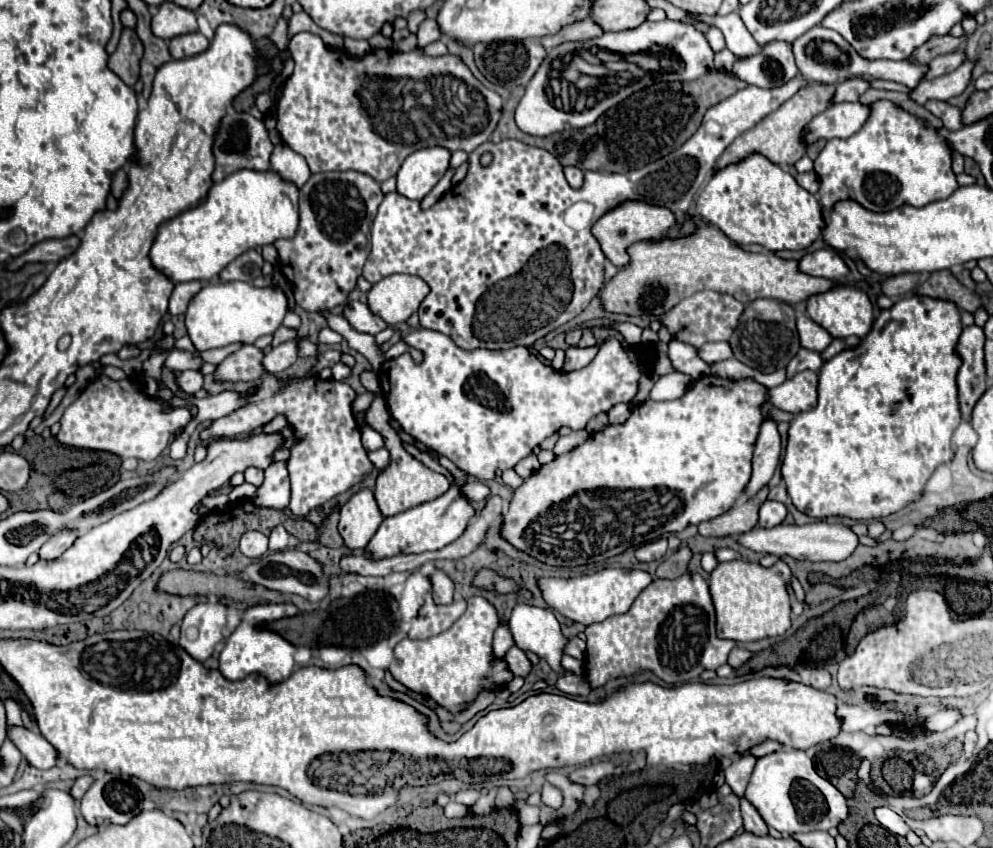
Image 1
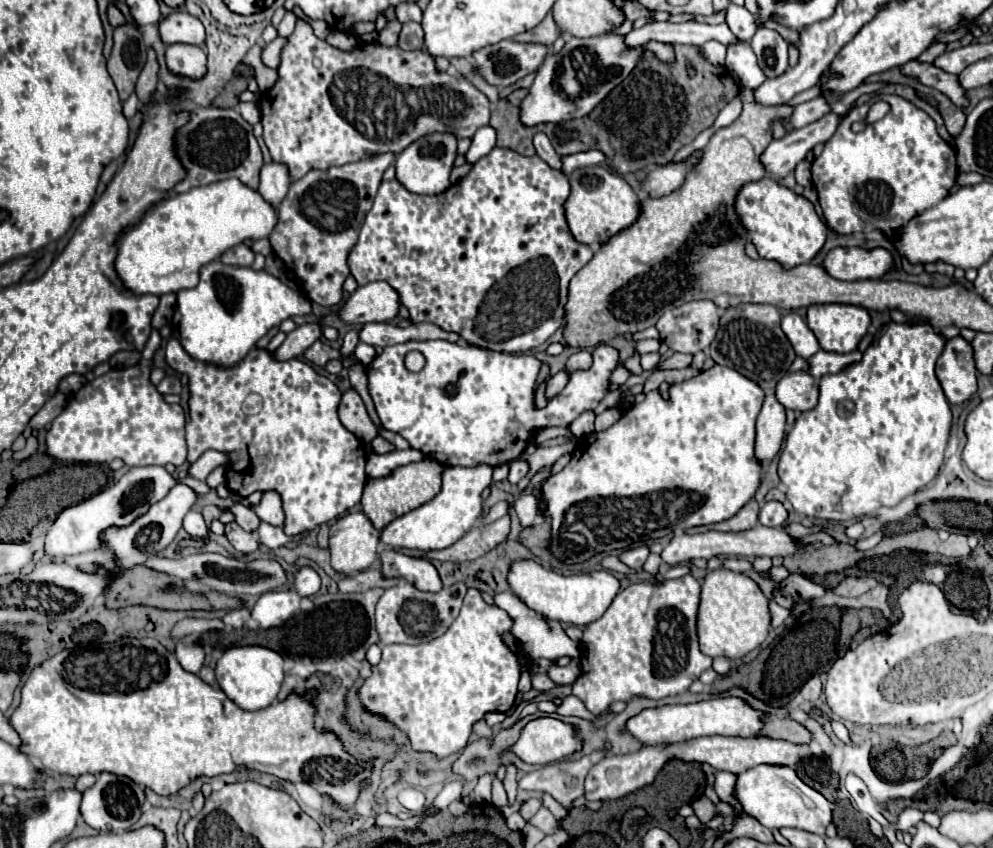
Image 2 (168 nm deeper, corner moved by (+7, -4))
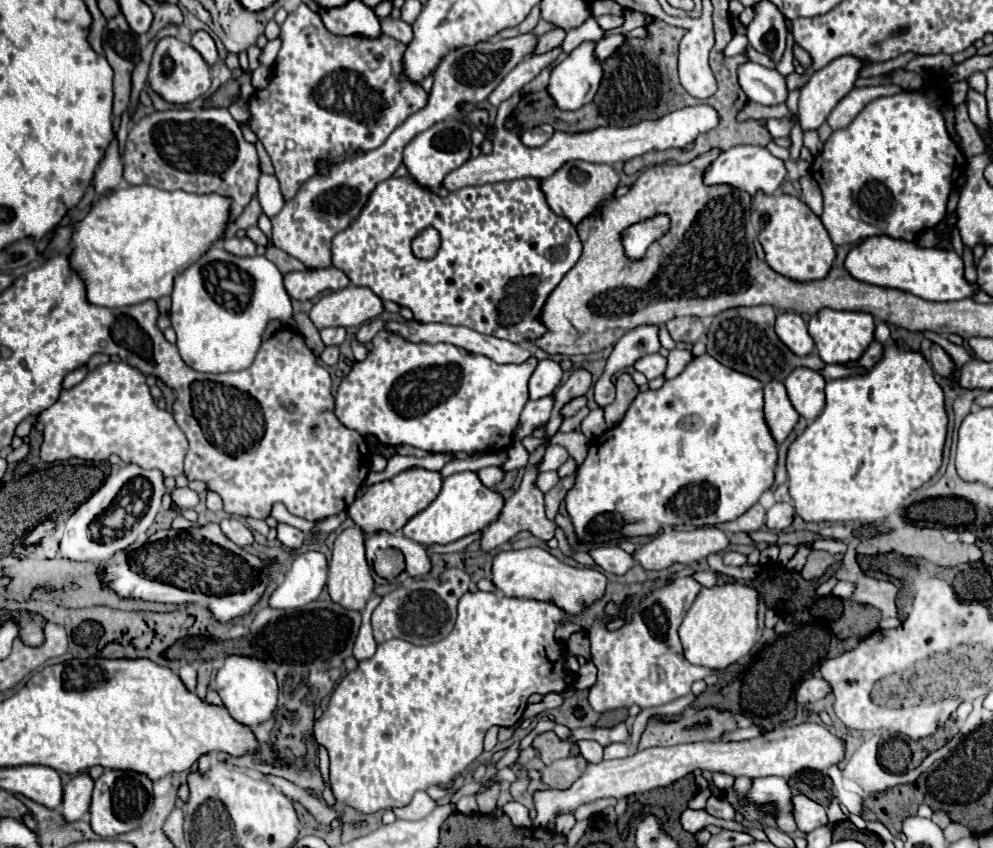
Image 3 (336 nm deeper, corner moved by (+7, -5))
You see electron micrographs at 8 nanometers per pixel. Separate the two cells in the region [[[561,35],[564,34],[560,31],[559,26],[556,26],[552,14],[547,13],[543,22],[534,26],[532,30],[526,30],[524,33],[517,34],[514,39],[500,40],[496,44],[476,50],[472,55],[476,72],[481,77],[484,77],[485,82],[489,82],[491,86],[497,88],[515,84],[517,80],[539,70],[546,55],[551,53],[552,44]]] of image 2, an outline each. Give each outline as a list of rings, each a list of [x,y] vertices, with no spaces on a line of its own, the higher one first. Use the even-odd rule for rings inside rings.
[[[547,13],[540,25],[534,26],[532,30],[526,30],[524,33],[517,34],[513,40],[521,43],[538,43],[551,49],[552,44],[561,35],[564,34],[560,31],[559,26],[556,26],[552,14]]]
[[[507,39],[476,50],[472,60],[476,72],[485,82],[503,88],[539,70],[548,53],[551,53],[548,46]]]

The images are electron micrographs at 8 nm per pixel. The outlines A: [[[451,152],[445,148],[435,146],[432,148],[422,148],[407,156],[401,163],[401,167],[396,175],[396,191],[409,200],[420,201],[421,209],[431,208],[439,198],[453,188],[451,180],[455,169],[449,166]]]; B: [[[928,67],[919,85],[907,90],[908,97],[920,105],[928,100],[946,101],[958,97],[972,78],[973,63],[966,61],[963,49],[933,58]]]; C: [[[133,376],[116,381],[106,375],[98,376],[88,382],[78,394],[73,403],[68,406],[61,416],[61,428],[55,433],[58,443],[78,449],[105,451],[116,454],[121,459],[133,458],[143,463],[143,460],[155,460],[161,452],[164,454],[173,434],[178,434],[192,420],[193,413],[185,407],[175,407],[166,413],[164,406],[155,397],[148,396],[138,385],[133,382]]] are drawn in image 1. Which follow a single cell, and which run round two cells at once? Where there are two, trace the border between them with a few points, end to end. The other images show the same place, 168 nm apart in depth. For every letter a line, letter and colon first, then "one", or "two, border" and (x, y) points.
A: two, border (449, 166), (435, 184), (420, 201)
B: two, border (965, 61), (947, 73), (933, 78), (925, 78)
C: one

